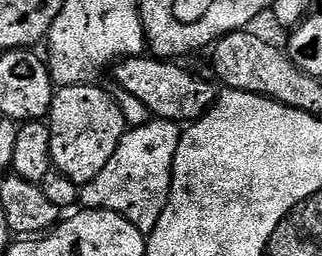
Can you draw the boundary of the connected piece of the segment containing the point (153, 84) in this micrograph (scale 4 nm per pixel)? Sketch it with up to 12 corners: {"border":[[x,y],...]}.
{"border":[[156,56],[116,63],[120,89],[157,120],[192,124],[219,97]]}

